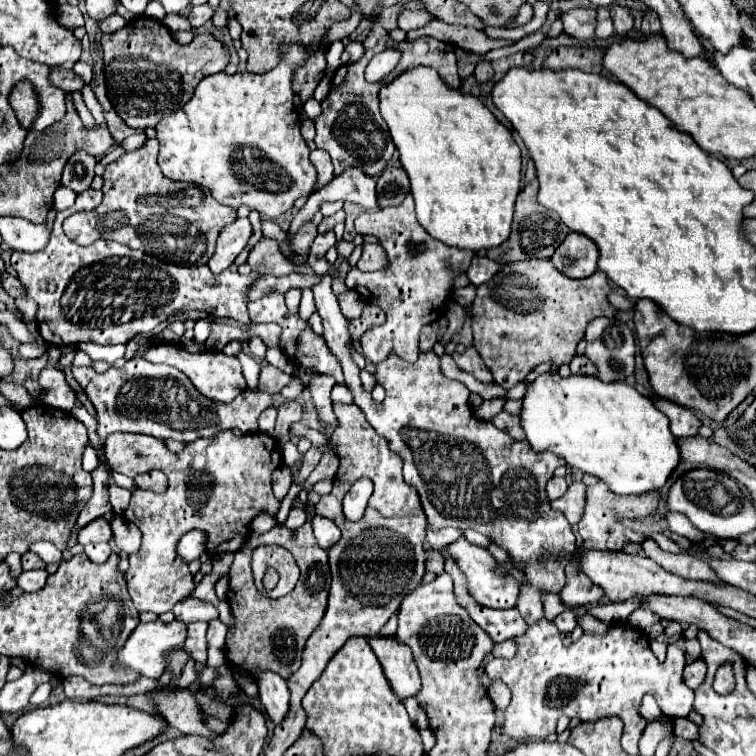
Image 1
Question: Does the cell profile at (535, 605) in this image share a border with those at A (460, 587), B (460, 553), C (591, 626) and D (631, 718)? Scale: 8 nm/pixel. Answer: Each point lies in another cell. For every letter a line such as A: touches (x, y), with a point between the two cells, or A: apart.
A: touches (521, 615)
B: touches (517, 597)
C: apart
D: touches (536, 620)

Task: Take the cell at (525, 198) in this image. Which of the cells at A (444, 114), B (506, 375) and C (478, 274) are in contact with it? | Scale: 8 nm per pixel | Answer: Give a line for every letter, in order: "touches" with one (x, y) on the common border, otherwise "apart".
A: touches (511, 225)
B: touches (527, 259)
C: touches (494, 260)

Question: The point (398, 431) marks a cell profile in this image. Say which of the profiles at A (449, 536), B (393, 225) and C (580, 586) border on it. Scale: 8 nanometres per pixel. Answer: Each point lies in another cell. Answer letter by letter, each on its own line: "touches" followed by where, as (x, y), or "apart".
A: touches (437, 529)
B: touches (400, 358)
C: touches (565, 576)

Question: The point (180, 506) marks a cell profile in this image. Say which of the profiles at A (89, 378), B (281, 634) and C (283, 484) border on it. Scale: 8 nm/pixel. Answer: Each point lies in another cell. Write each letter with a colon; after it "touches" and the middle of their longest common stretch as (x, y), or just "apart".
A: touches (134, 433)
B: touches (244, 548)
C: touches (271, 484)

